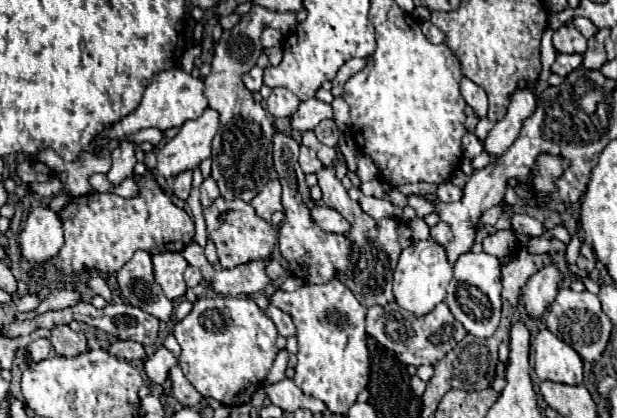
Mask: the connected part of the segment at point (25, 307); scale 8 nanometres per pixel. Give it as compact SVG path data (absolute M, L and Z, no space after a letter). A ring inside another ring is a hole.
M24 295L24 297L20 297L18 301L16 301L16 309L20 311L20 313L24 313L24 311L32 311L32 309L36 309L38 307L38 297L36 295Z

